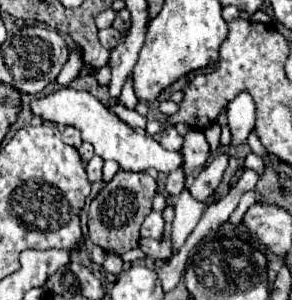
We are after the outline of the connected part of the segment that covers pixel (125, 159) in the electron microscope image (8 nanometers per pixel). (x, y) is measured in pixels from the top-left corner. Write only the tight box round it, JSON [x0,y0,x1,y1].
[30,87,182,173]

